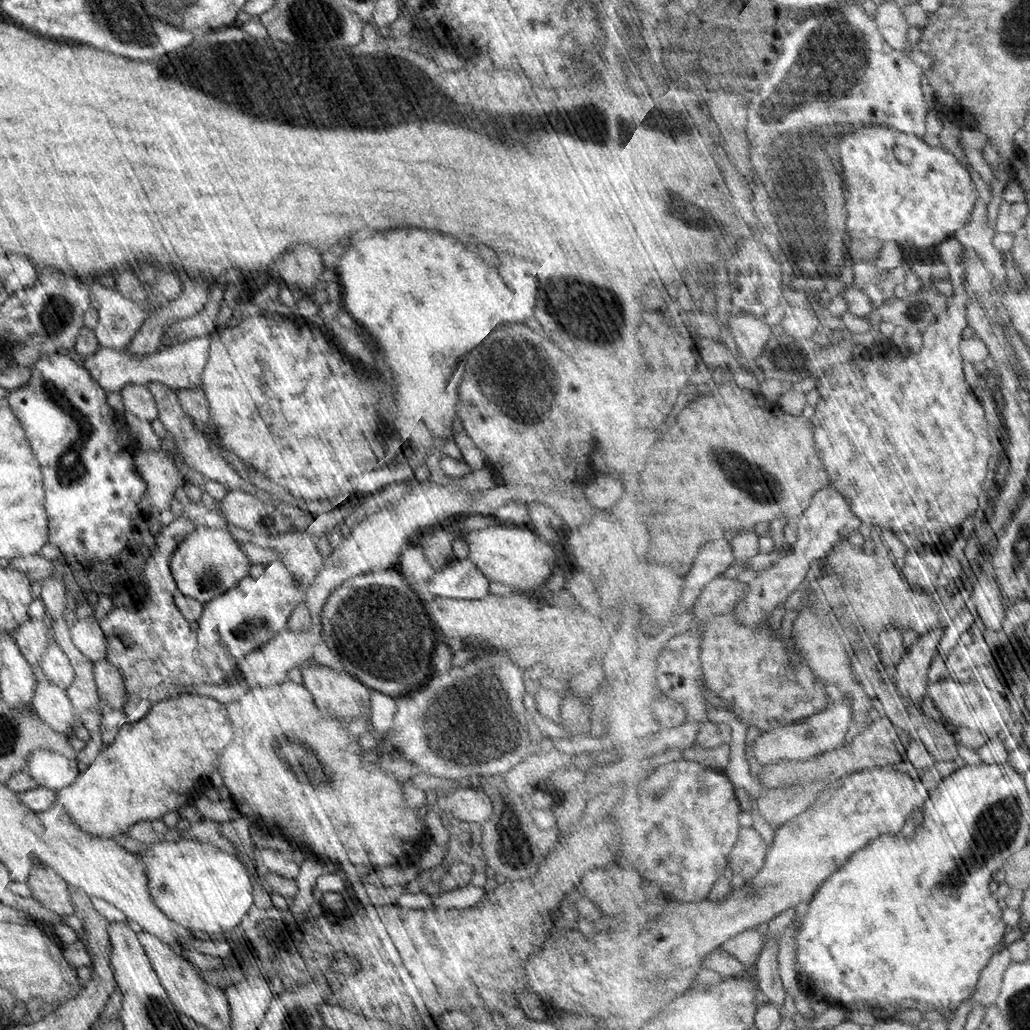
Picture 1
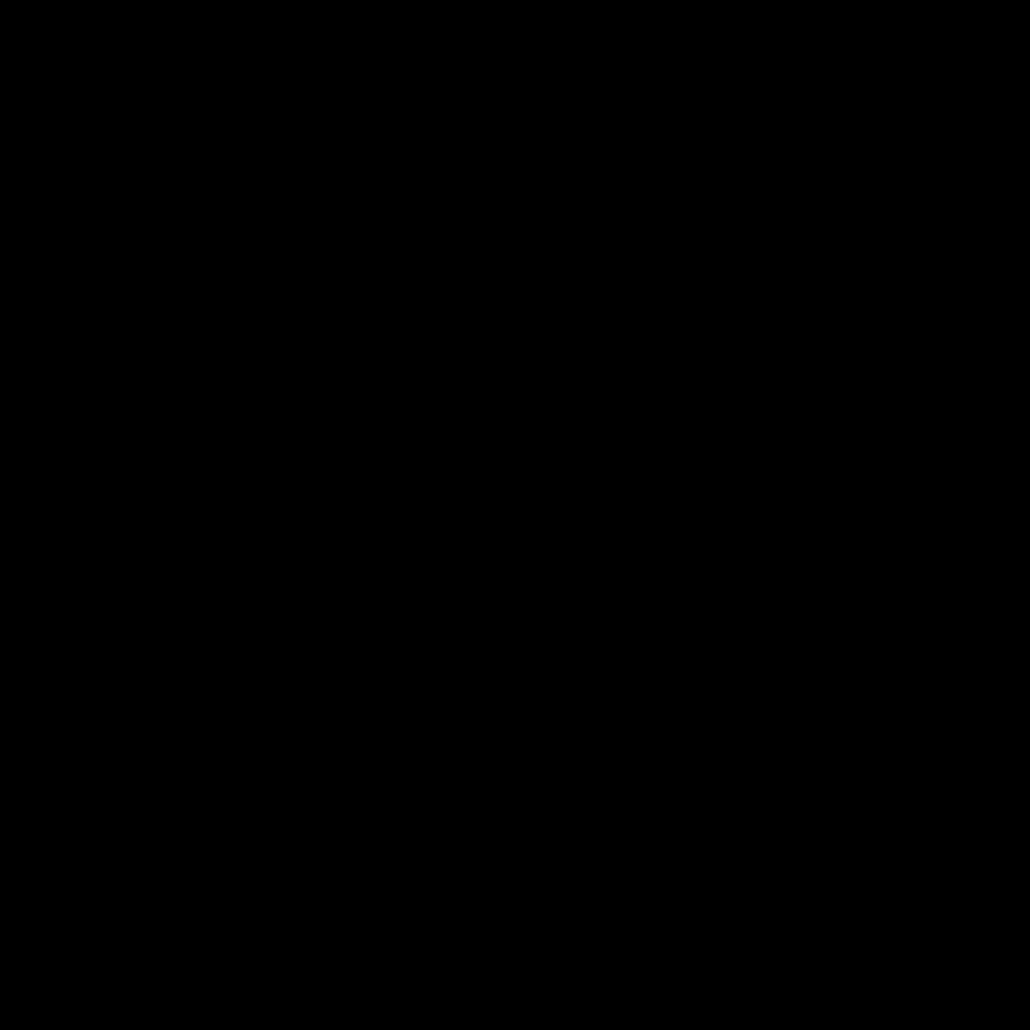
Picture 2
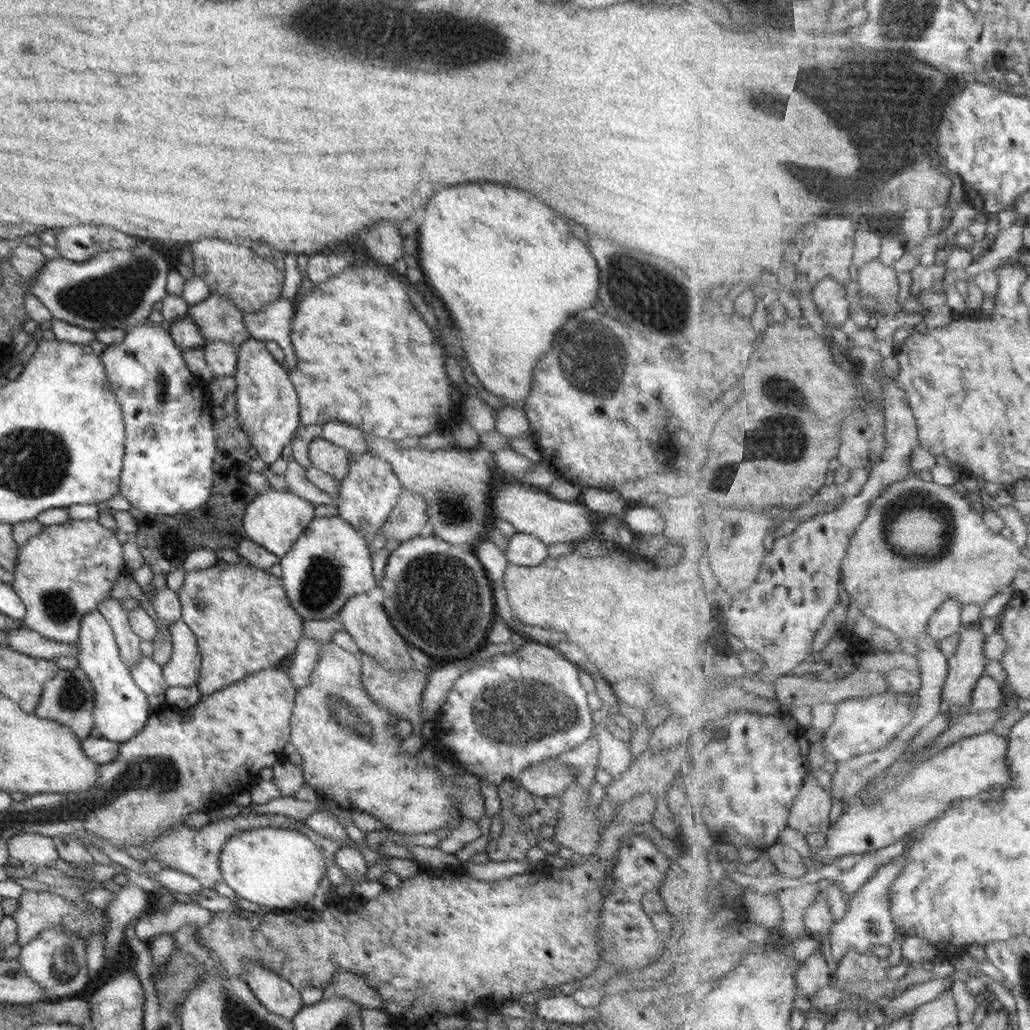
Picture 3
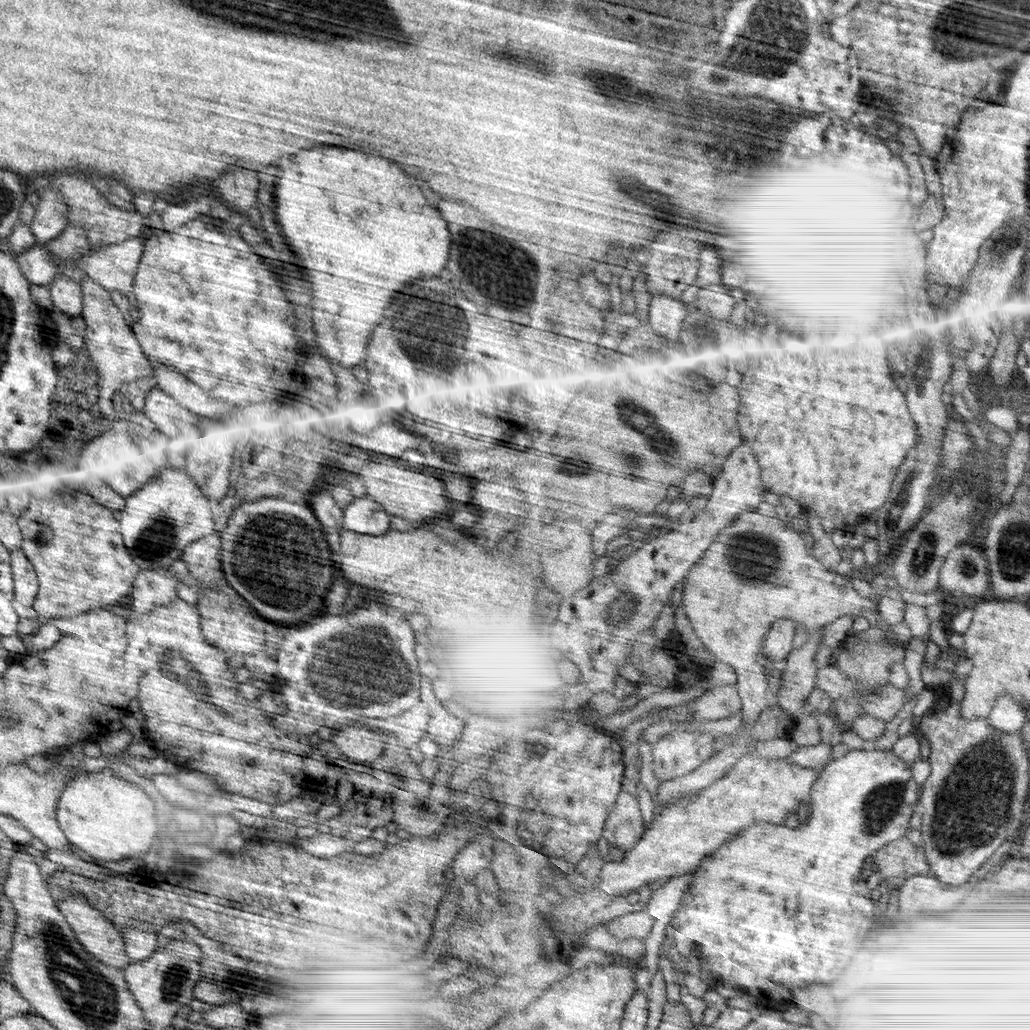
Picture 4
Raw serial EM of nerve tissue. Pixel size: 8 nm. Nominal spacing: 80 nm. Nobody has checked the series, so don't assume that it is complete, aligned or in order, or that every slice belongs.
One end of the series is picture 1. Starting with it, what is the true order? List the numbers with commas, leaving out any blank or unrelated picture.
1, 4, 3

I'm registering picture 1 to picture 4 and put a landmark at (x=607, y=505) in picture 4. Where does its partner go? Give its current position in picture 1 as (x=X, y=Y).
(x=699, y=544)

